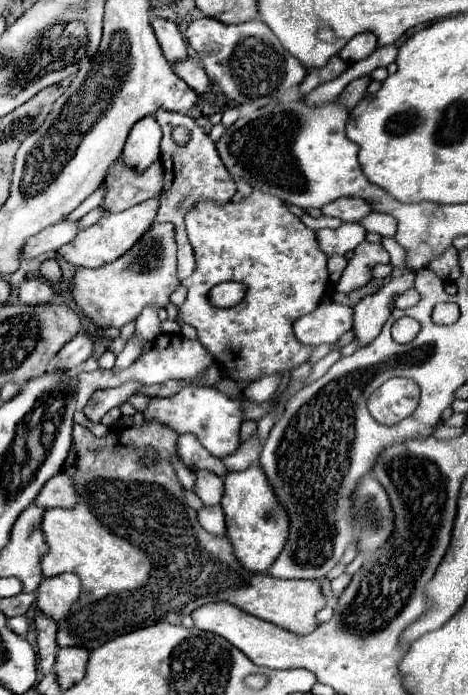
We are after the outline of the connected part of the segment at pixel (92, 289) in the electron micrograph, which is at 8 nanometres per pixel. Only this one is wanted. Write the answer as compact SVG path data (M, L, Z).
M154 221L150 225L150 231L146 231L146 235L142 235L142 239L138 239L138 243L114 263L102 265L98 269L78 267L70 281L70 293L76 307L92 325L100 329L122 329L126 323L136 321L144 307L166 307L170 303L170 295L178 285L180 279L176 277L174 225Z

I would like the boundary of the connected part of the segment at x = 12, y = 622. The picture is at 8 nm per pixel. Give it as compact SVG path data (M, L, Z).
M20 615L20 617L12 617L12 619L8 619L6 623L8 623L8 627L10 627L16 635L22 635L22 637L28 633L28 627L30 627L28 617L24 617L24 615Z

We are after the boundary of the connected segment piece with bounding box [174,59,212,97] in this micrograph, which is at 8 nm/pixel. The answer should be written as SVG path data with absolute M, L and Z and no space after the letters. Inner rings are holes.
M184 59L184 61L176 63L174 65L174 73L180 79L184 79L188 83L188 87L194 89L200 97L204 97L204 95L208 95L212 91L212 83L210 83L206 71L200 65L192 63L190 59Z

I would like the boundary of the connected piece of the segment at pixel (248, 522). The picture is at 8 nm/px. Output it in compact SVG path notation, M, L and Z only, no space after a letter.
M252 465L246 471L228 473L224 485L226 491L220 505L226 519L226 537L232 543L234 555L250 573L264 573L276 561L286 543L288 515L284 507L276 503L276 495L258 465Z

